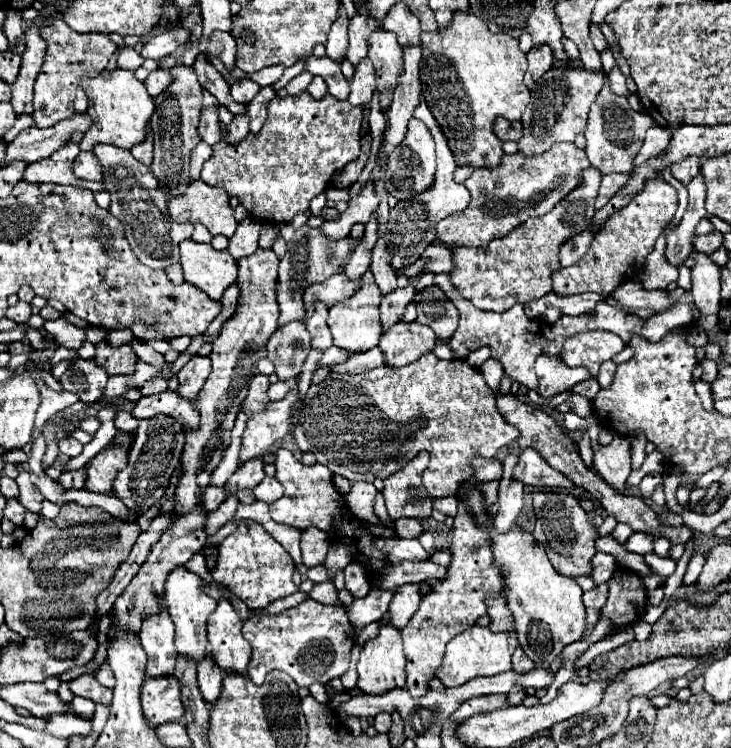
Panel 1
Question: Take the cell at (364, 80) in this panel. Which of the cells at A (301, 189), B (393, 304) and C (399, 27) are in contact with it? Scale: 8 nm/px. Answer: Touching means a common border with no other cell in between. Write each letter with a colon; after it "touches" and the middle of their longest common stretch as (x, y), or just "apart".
A: touches (353, 104)
B: apart
C: apart

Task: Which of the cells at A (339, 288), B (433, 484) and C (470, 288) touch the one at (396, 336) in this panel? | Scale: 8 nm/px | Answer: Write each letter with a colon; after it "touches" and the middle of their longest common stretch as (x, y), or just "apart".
A: apart
B: touches (407, 364)
C: apart

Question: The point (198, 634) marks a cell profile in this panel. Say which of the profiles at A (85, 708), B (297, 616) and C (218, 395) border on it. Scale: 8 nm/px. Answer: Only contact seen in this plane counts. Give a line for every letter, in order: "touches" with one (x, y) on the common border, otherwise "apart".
A: apart
B: apart
C: touches (166, 581)

